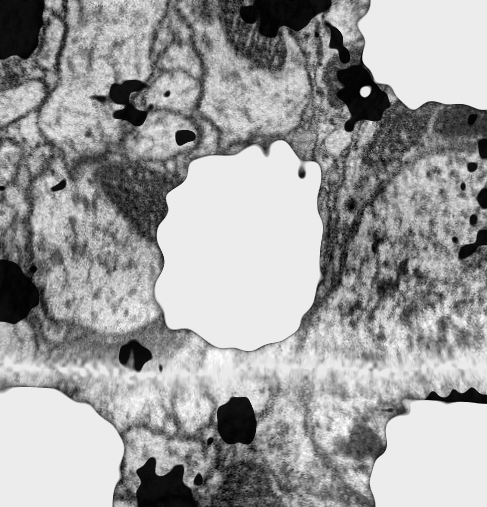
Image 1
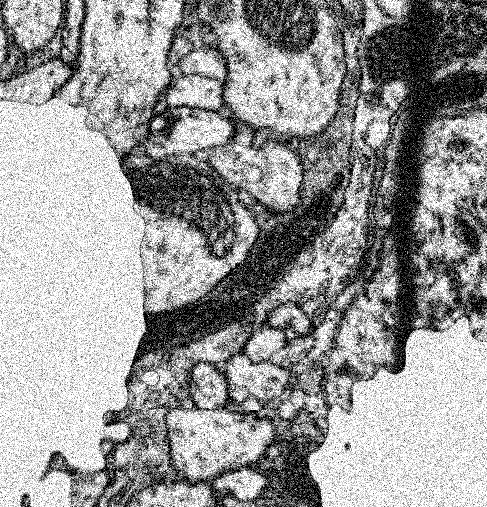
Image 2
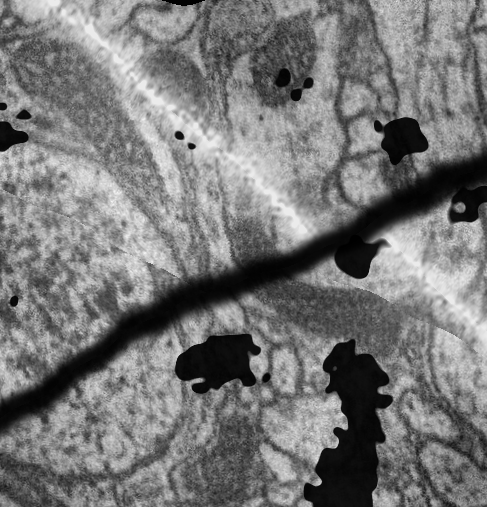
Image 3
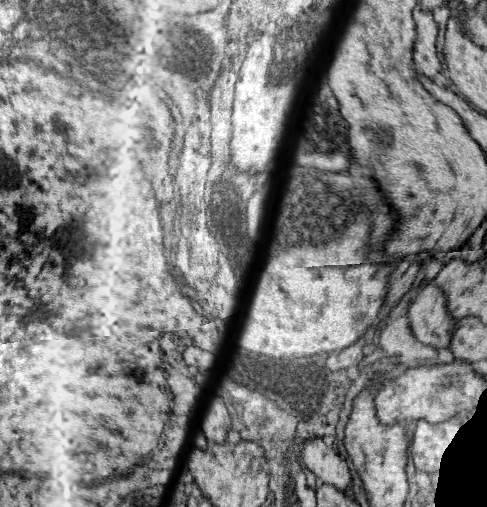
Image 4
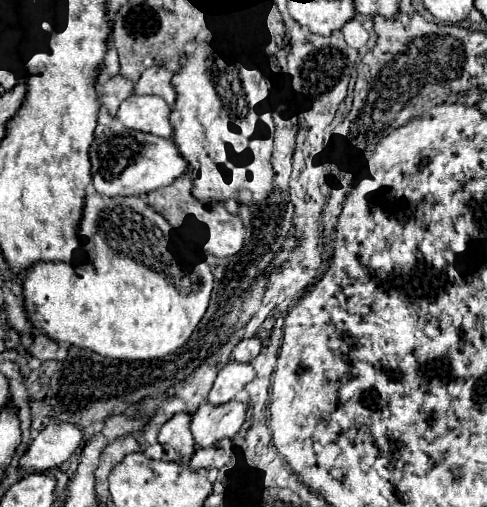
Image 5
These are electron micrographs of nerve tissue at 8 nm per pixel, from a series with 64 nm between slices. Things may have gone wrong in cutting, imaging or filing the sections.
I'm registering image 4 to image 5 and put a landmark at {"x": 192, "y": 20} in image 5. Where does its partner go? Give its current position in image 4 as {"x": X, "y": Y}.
{"x": 323, "y": 2}

